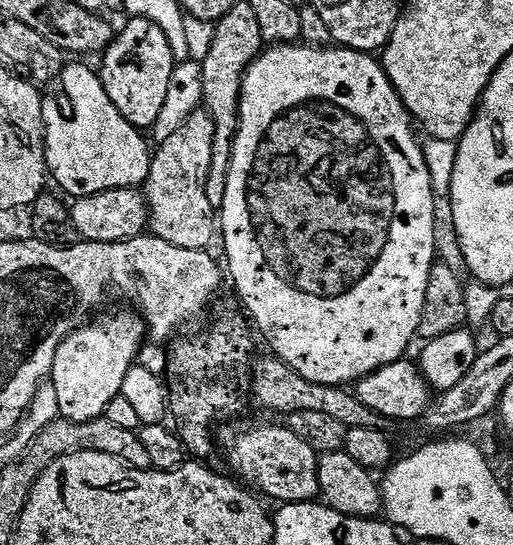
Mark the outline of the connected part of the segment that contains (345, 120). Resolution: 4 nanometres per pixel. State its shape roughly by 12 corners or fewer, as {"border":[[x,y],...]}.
{"border":[[267,47],[220,210],[269,351],[409,353],[432,177],[381,59]]}

